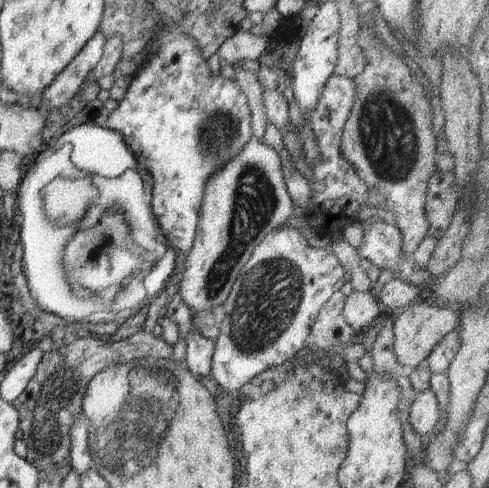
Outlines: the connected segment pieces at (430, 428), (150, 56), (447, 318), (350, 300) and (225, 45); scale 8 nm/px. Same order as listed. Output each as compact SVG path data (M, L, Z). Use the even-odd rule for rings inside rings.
M426 389L417 393L414 402L409 406L409 421L412 428L422 438L427 439L435 432L435 426L439 423L441 408L436 395Z
M176 26L156 27L155 30L155 37L147 50L147 59L143 60L144 64L135 72L118 107L109 112L104 126L123 136L126 146L136 156L138 168L146 168L150 174L153 182L151 207L160 226L160 234L164 232L176 252L186 254L192 248L196 236L208 177L239 155L253 135L251 110L246 95L235 81L212 74L195 40Z
M425 299L410 303L393 322L395 341L393 349L398 362L404 366L417 367L424 364L432 349L450 331L457 328L460 317L450 307L440 308L436 304L429 304Z
M353 291L345 297L343 315L346 322L357 332L368 329L385 310L373 291Z
M238 28L230 38L221 44L217 54L220 60L224 60L228 64L236 64L242 60L257 60L270 41L270 37L253 35Z

